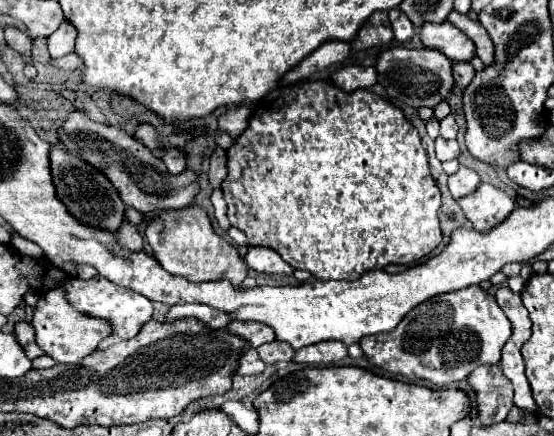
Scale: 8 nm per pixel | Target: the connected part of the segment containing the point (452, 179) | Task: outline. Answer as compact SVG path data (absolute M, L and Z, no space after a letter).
M461 166L453 176L449 176L449 190L455 200L475 192L477 186L479 186L479 176L471 168Z

